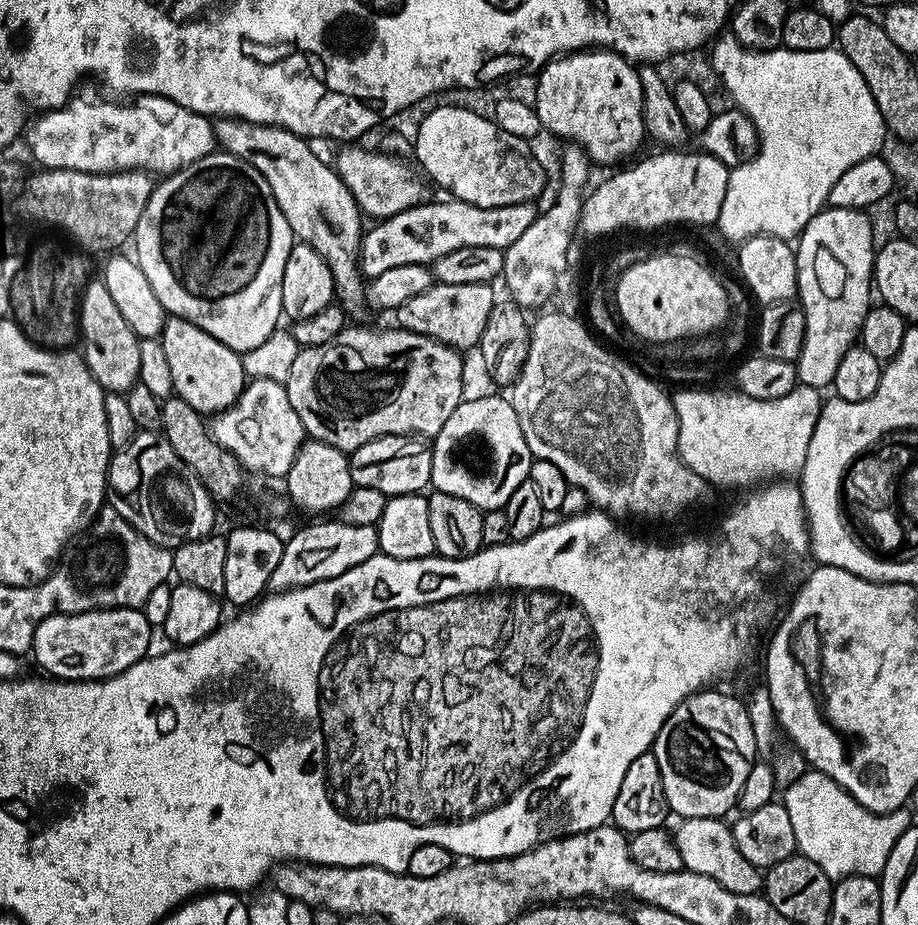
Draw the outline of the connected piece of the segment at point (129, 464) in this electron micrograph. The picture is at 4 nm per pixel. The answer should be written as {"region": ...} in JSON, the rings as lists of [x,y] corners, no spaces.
{"region":[[[137,431],[135,438],[126,447],[113,451],[112,461],[108,463],[106,500],[111,508],[122,514],[122,518],[126,518],[126,522],[130,522],[130,526],[134,526],[134,530],[150,538],[150,542],[169,550],[191,540],[211,536],[215,529],[212,528],[216,524],[217,505],[214,497],[208,493],[204,483],[188,469],[186,462],[182,462],[182,458],[174,454],[174,446],[170,446],[170,442],[156,432]]]}

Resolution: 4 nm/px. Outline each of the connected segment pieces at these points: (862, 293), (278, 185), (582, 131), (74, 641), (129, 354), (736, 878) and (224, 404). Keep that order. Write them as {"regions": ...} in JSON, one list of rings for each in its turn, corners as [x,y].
{"regions":[[[[825,207],[817,216],[810,218],[810,222],[800,231],[798,239],[795,241],[794,249],[797,262],[797,290],[798,306],[804,312],[804,341],[802,350],[798,358],[794,361],[796,366],[796,378],[799,383],[811,388],[827,389],[832,383],[834,373],[838,371],[838,362],[842,362],[842,354],[850,350],[859,341],[862,322],[866,318],[869,308],[874,304],[874,285],[872,282],[872,263],[876,260],[876,248],[872,244],[872,224],[868,221],[869,213],[855,208],[830,208]]],[[[220,118],[215,121],[214,127],[216,143],[223,151],[250,162],[250,166],[254,166],[254,170],[258,170],[258,174],[270,182],[274,202],[278,202],[278,210],[286,214],[293,237],[299,243],[314,246],[314,250],[322,254],[326,266],[330,266],[330,274],[334,274],[335,303],[349,317],[369,311],[366,277],[360,271],[362,213],[335,167],[329,161],[327,164],[308,145],[311,143],[305,137],[273,124]]],[[[601,47],[561,54],[549,60],[535,77],[534,107],[541,129],[583,148],[596,166],[619,165],[635,157],[640,143],[646,140],[642,84],[637,69],[633,61]]],[[[99,608],[98,610],[90,610],[82,614],[62,614],[55,612],[50,618],[46,618],[42,622],[38,622],[38,630],[34,630],[34,642],[32,643],[31,655],[36,656],[36,660],[45,668],[49,677],[58,680],[105,680],[111,676],[122,674],[122,670],[126,670],[130,666],[134,666],[134,662],[143,660],[145,656],[149,655],[152,644],[152,634],[154,634],[154,627],[147,621],[146,614],[139,608]]],[[[89,279],[79,293],[79,341],[78,348],[84,357],[90,374],[102,385],[105,393],[126,394],[138,382],[138,346],[140,337],[130,330],[114,303],[103,279]]],[[[719,817],[683,819],[673,836],[684,867],[689,872],[704,874],[734,894],[757,895],[763,889],[761,869],[747,861],[734,843],[731,827]]],[[[168,316],[158,338],[162,342],[162,350],[166,350],[166,358],[174,378],[175,395],[190,402],[196,412],[224,412],[244,392],[246,377],[240,361],[241,353],[230,350],[230,346],[206,334],[206,330],[194,326],[194,322]]]]}

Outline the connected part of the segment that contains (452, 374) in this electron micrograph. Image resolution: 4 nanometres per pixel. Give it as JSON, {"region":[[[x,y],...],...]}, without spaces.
{"region":[[[346,326],[326,346],[301,348],[286,382],[290,406],[302,418],[305,433],[313,440],[334,446],[346,454],[383,436],[434,438],[446,426],[450,414],[465,399],[464,360],[459,351],[434,338],[414,334],[399,326],[352,328]]]}

